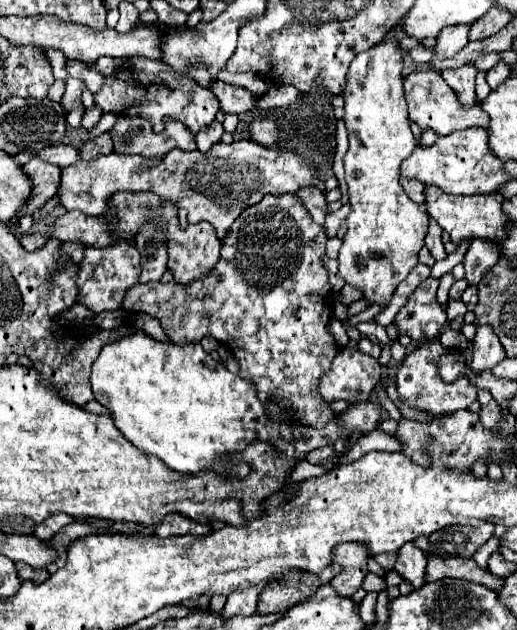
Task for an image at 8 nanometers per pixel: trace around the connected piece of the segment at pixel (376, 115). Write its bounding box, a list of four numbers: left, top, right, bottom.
[338,28,428,308]

